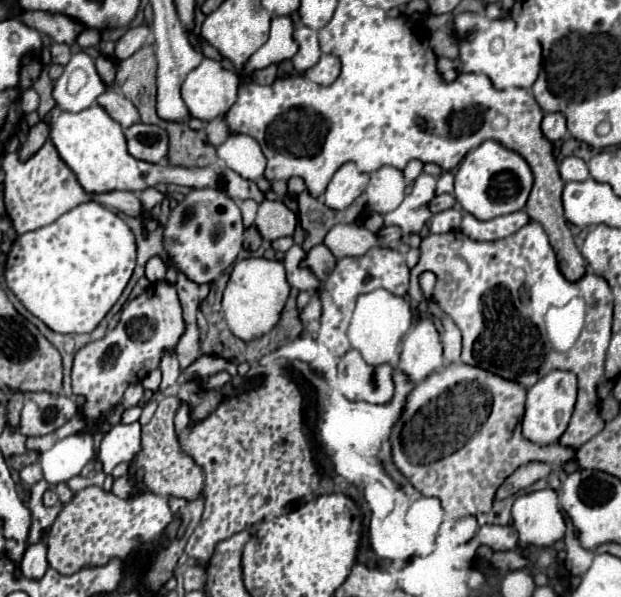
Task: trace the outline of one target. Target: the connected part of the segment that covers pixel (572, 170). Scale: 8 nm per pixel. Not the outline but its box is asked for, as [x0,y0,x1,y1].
[560,157,588,181]

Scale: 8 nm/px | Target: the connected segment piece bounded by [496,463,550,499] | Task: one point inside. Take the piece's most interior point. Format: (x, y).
(524, 477)

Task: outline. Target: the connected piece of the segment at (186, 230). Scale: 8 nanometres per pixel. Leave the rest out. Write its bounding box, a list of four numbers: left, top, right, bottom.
[164,189,244,285]

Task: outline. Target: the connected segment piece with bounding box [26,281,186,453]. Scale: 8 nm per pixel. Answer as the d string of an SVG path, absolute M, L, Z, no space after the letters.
M168 281L152 283L140 297L124 305L116 329L108 331L106 337L102 337L100 341L88 343L78 349L72 365L72 389L74 395L86 399L80 411L64 427L48 433L46 437L28 437L26 449L36 449L42 453L68 435L84 433L90 425L102 419L102 415L108 415L112 407L116 407L116 403L120 403L128 385L140 383L144 375L156 369L164 351L172 351L184 333L186 321L182 317L182 305L174 285L170 285Z

